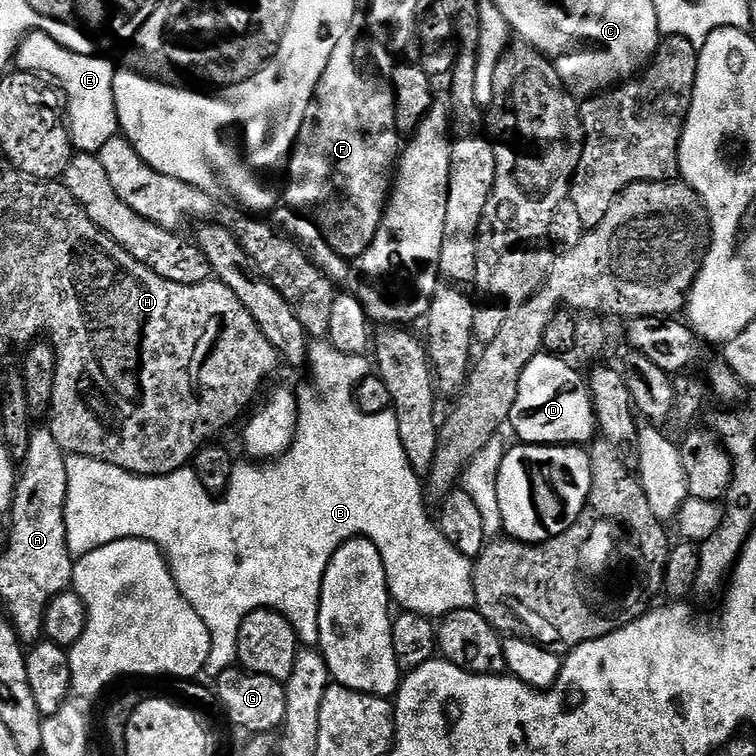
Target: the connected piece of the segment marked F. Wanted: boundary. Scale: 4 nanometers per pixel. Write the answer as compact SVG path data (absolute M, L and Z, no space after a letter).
M347 32L338 46L334 46L334 54L330 54L330 62L326 62L326 70L322 70L322 78L314 90L314 98L310 106L306 106L302 128L298 130L296 145L292 147L292 155L286 165L288 185L284 192L282 188L283 199L284 196L288 199L285 200L287 207L308 217L324 233L331 248L345 258L363 256L376 236L402 151L402 137L396 130L394 118L393 53L383 48L371 35L361 32Z

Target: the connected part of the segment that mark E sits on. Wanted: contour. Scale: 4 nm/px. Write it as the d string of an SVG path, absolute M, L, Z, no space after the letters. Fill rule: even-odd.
M29 32L16 47L14 64L19 71L35 72L41 77L51 78L58 85L66 101L68 137L72 139L72 146L76 152L99 154L102 146L106 146L106 142L110 142L110 138L114 138L120 132L120 119L114 102L117 65L111 64L104 54L87 56L71 52L70 49L54 42L50 34Z

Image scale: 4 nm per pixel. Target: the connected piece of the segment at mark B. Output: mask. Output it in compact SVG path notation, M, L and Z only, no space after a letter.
M316 338L309 343L308 359L306 361L306 372L312 375L312 385L298 392L296 401L296 436L292 439L286 451L280 456L267 462L247 462L248 464L237 463L232 469L227 488L224 489L219 498L214 498L213 493L208 492L198 482L198 478L192 473L191 467L185 466L172 472L169 476L136 476L133 472L122 470L113 464L107 464L101 460L91 460L85 456L68 456L66 462L66 482L68 493L66 494L66 506L64 507L64 518L66 520L66 542L70 554L74 558L85 556L90 550L106 546L115 540L149 540L157 544L164 553L172 569L172 577L176 580L178 590L183 594L184 600L190 602L190 606L206 622L206 630L210 630L210 658L206 669L209 677L221 676L227 668L237 663L236 639L240 624L250 613L259 608L273 608L280 612L294 626L297 641L304 646L316 646L319 642L319 598L322 590L323 575L326 572L327 564L331 556L343 543L356 537L369 539L381 552L382 562L385 563L386 578L388 579L388 593L391 599L403 611L416 612L420 616L429 618L443 618L454 610L463 608L476 608L476 595L474 594L474 582L472 574L474 564L469 557L464 556L444 537L438 527L437 521L428 517L424 509L426 492L422 487L421 477L410 466L406 458L406 450L402 450L402 438L398 438L398 422L392 411L382 414L367 416L356 408L356 387L362 382L362 378L369 376L368 368L364 368L365 357L342 353L336 350L332 344L324 338Z

